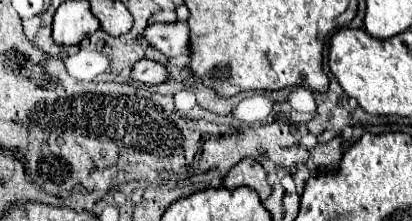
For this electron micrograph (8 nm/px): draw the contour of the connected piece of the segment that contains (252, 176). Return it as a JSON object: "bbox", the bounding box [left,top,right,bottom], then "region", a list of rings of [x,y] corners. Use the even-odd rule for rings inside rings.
{"bbox":[224,159,272,201],"region":[[[244,159],[238,165],[230,169],[230,173],[224,179],[224,187],[250,187],[254,189],[262,201],[268,199],[272,193],[272,187],[266,181],[266,171],[256,159]]]}

